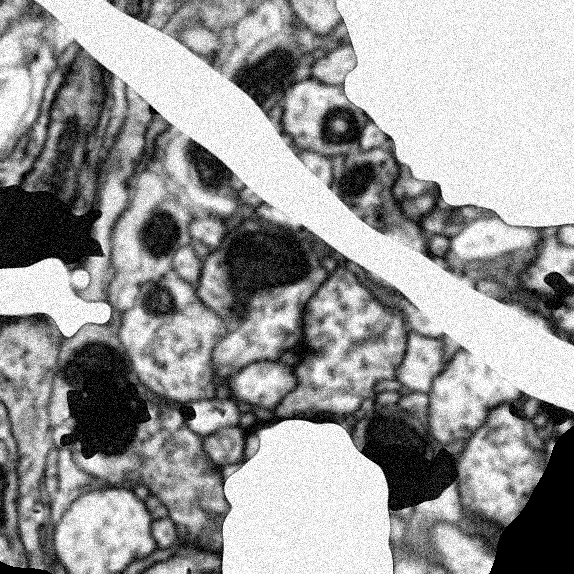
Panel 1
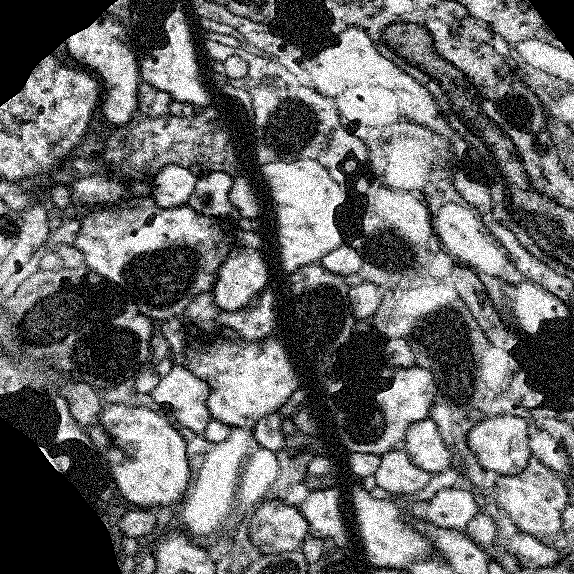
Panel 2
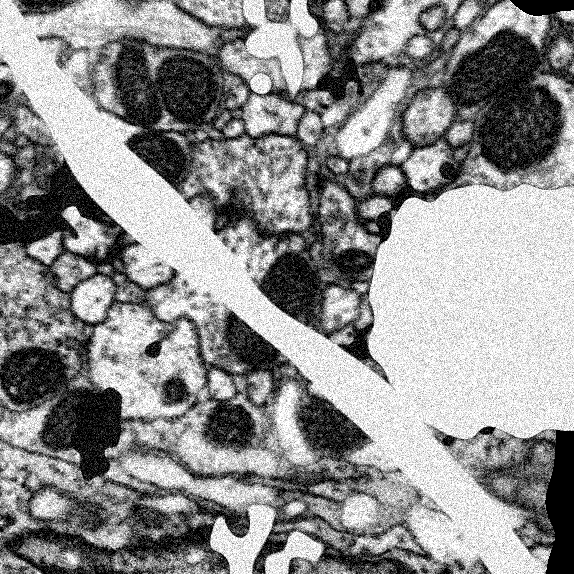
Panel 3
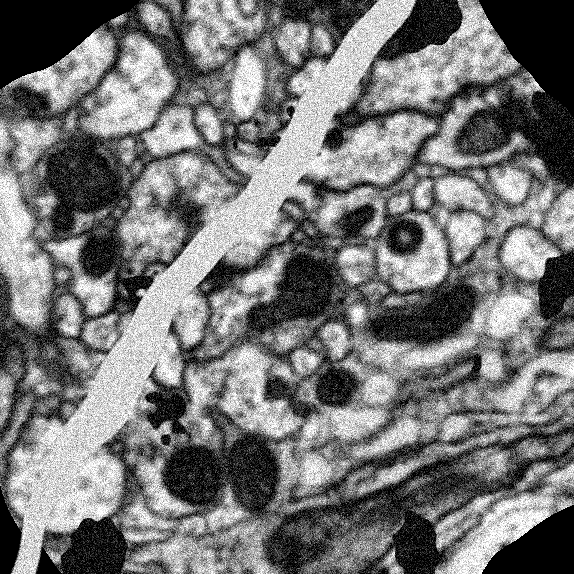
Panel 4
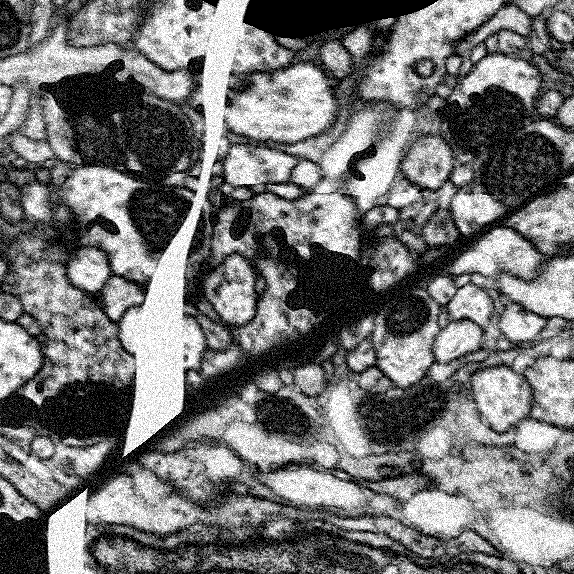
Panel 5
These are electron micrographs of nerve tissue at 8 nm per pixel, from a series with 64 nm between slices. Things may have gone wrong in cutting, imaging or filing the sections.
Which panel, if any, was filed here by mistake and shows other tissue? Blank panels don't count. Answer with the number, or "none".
none

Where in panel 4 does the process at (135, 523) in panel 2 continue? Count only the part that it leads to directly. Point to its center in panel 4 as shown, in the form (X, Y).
(156, 20)

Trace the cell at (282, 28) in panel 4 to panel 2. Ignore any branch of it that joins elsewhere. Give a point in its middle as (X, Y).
(278, 527)

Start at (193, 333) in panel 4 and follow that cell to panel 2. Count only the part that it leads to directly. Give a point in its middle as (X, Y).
(243, 275)

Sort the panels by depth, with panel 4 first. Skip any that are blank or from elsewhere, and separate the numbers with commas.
4, 1, 3, 5, 2

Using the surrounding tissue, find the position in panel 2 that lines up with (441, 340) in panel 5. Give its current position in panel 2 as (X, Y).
(411, 433)

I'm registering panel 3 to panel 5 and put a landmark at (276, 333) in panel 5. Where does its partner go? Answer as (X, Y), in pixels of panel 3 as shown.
(195, 292)

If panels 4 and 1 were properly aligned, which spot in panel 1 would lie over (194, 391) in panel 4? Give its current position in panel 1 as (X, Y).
(181, 395)

